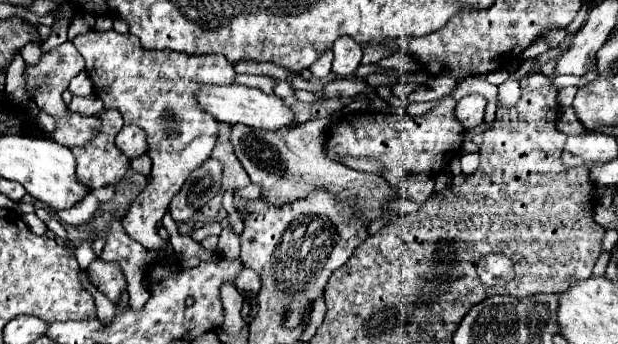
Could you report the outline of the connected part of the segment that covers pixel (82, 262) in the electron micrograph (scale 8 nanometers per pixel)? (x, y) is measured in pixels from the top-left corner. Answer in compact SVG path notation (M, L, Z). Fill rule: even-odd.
M91 235L89 241L83 243L81 249L77 249L77 253L75 253L75 259L77 259L77 263L79 263L81 269L85 269L87 263L91 263L91 261L95 259L95 255L93 255L93 251L91 251L91 243L93 243L93 235Z

